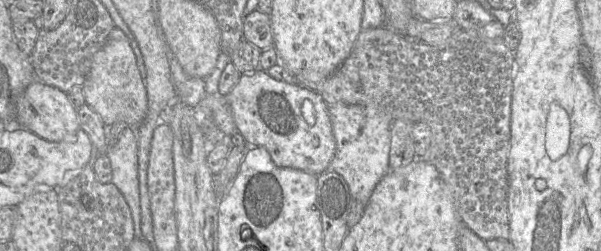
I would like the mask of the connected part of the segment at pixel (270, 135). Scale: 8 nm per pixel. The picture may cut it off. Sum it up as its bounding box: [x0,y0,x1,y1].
[225,69,336,175]

